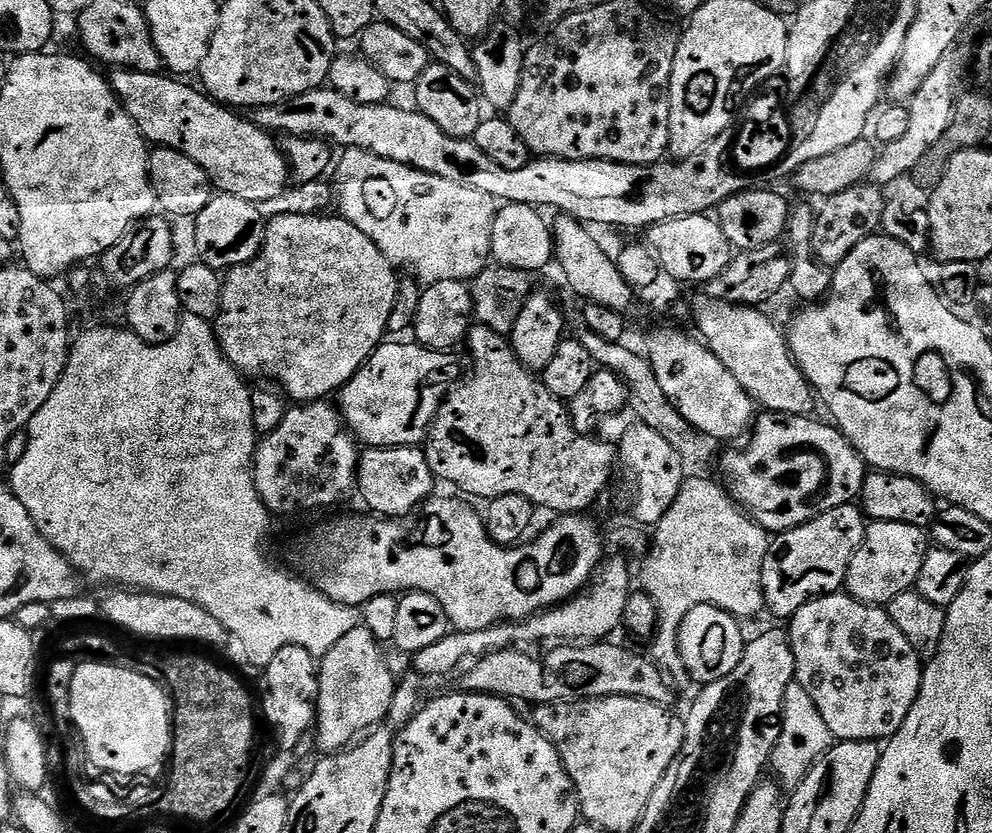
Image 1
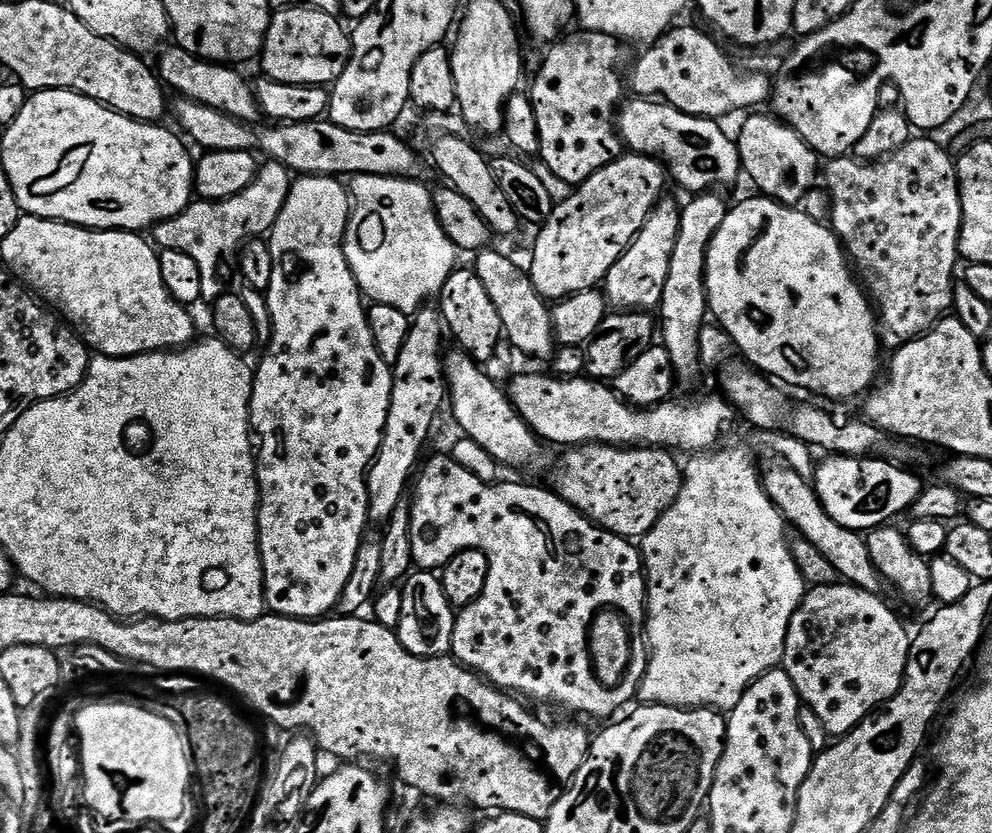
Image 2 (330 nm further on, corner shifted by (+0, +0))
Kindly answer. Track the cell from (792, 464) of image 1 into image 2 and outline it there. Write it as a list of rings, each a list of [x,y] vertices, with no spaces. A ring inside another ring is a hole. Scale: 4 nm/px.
[[[829,455],[814,475],[814,487],[826,514],[850,530],[867,534],[874,528],[885,527],[895,516],[911,509],[913,502],[926,487],[915,471],[901,467],[899,463],[879,458],[860,459],[854,456]]]

